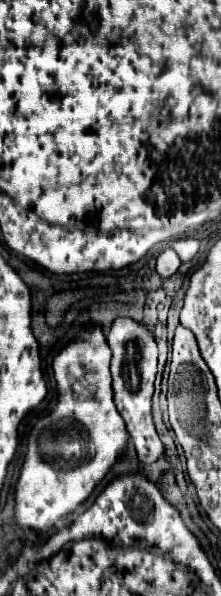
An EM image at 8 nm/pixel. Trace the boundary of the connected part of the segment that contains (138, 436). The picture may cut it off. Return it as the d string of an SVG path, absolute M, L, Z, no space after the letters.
M117 318L111 326L111 332L107 336L107 344L113 352L111 356L111 378L113 378L113 400L115 400L115 406L119 410L119 414L123 416L125 420L125 426L127 426L127 432L135 444L135 450L137 450L137 458L141 465L153 464L161 454L163 454L163 444L159 440L159 434L155 430L155 424L153 424L153 418L151 418L151 396L153 396L153 380L155 380L155 374L157 374L157 344L155 344L155 338L151 336L151 332L137 324L135 320L131 318Z

